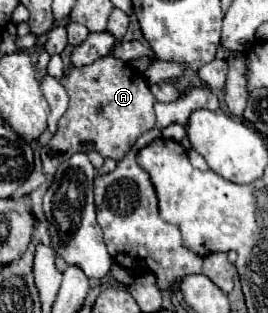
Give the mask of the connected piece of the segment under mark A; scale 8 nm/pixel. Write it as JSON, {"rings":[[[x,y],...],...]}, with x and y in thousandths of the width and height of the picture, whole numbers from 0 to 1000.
{"rings":[[[418,176],[373,182],[343,208],[261,220],[261,233],[231,252],[231,272],[261,304],[261,335],[216,393],[209,431],[157,476],[157,534],[172,559],[201,559],[216,527],[291,482],[366,482],[388,508],[418,502],[448,514],[522,431],[582,406],[582,316],[567,310],[530,233]]]}

